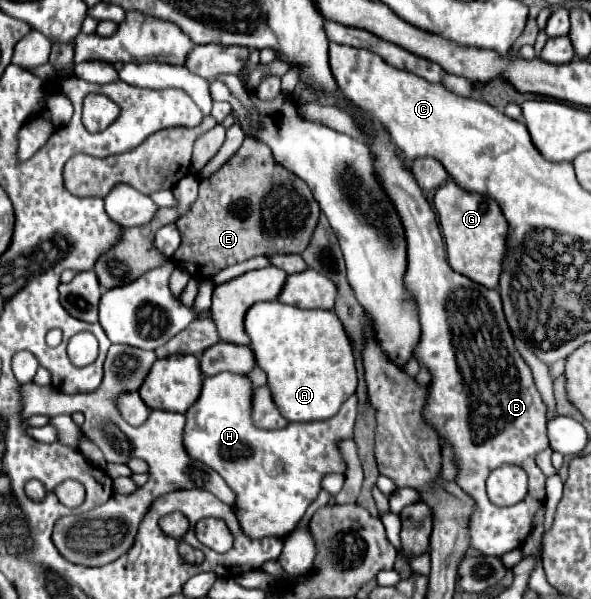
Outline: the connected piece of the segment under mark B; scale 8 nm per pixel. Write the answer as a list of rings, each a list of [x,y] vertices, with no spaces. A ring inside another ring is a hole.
[[[345,100],[345,108],[349,110],[349,116],[357,122],[359,130],[367,136],[369,152],[375,156],[375,178],[379,180],[381,188],[387,192],[391,204],[395,204],[399,218],[403,218],[405,228],[405,240],[407,240],[407,272],[403,276],[407,294],[415,302],[419,326],[421,326],[421,338],[413,350],[415,358],[425,366],[431,374],[431,382],[427,388],[431,388],[431,398],[427,396],[427,408],[423,408],[423,418],[435,432],[439,432],[439,442],[451,444],[451,450],[455,452],[455,460],[459,460],[459,472],[455,482],[463,492],[467,492],[475,500],[475,512],[471,514],[469,528],[471,528],[471,548],[475,548],[481,554],[495,554],[501,556],[505,552],[511,552],[513,548],[519,548],[523,540],[527,540],[527,532],[531,532],[531,516],[535,516],[537,508],[545,504],[545,474],[535,464],[535,456],[541,450],[549,448],[547,438],[547,406],[535,386],[531,368],[525,364],[521,354],[517,352],[513,344],[513,336],[507,328],[503,310],[501,310],[501,298],[497,290],[485,288],[467,276],[457,274],[451,270],[451,266],[445,260],[445,244],[441,230],[437,228],[435,214],[425,200],[421,188],[417,186],[411,170],[401,158],[399,148],[395,148],[395,142],[389,138],[389,132],[385,128],[377,128],[373,120],[363,116],[363,110],[355,106],[353,102]],[[503,464],[515,464],[521,466],[529,476],[529,492],[523,502],[499,508],[495,506],[487,492],[485,492],[485,480],[487,476],[503,466]]]

